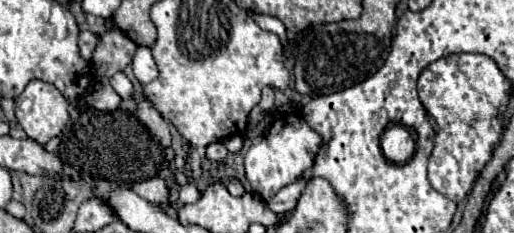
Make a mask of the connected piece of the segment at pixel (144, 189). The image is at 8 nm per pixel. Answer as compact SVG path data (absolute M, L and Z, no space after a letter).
M157 177L155 179L149 179L149 181L135 183L135 185L131 185L131 189L137 191L143 199L147 199L147 201L151 201L155 205L163 203L167 199L167 193L169 193L165 181L163 179L157 179Z

